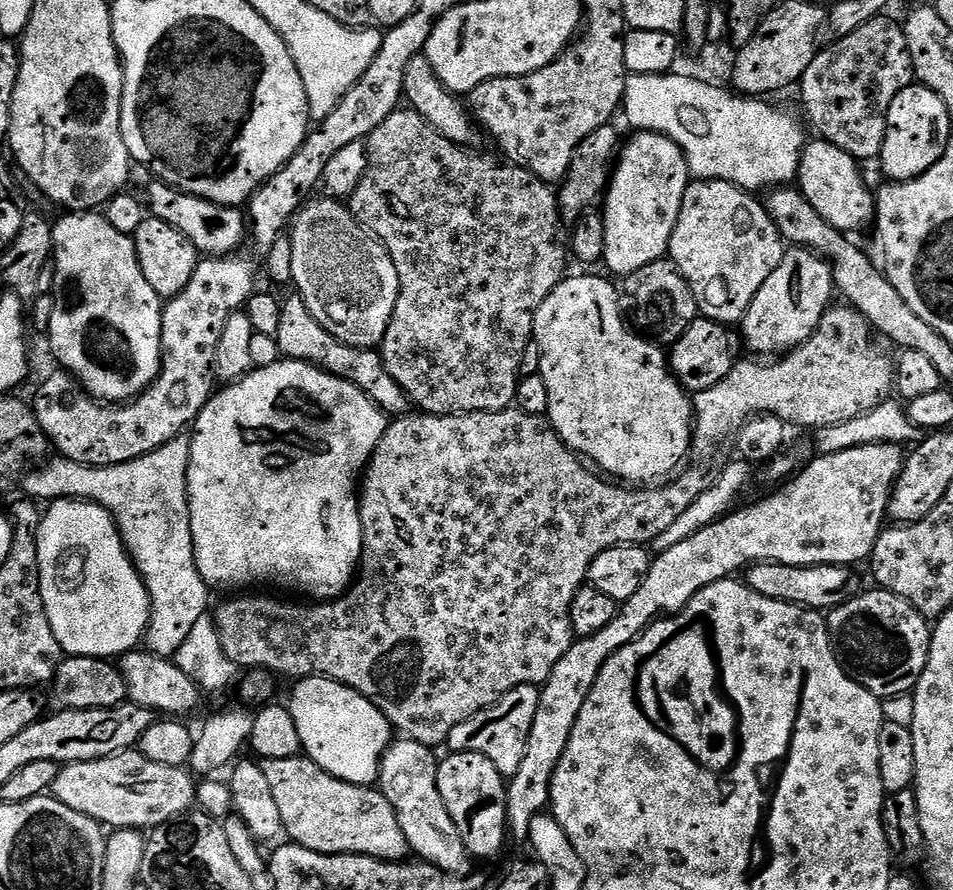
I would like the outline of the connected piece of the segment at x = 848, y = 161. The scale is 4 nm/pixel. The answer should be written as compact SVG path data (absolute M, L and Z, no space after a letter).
M809 139L800 151L800 165L796 171L795 183L800 192L822 214L830 226L845 234L856 234L871 225L876 218L876 198L873 189L864 185L864 176L860 173L861 165L846 150L838 150L829 140Z

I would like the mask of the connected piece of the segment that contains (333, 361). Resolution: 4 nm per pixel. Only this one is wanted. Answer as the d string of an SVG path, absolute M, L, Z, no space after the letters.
M292 294L288 301L285 299L281 303L280 325L275 338L281 357L313 364L331 376L337 376L358 386L358 390L362 390L362 394L366 394L366 398L370 398L370 402L374 402L374 406L381 408L384 415L389 418L409 415L409 398L394 382L394 378L390 378L379 351L370 348L355 348L334 338L334 334L327 332L318 322L318 318L314 318L314 314L310 314L306 302L299 294Z

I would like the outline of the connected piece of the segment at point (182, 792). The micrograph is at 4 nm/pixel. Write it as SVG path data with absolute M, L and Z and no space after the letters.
M129 750L101 760L63 765L50 795L62 806L70 806L70 810L78 810L78 814L86 814L109 829L155 830L183 817L180 815L196 804L197 787L197 781L184 768L162 766L150 762L139 750Z

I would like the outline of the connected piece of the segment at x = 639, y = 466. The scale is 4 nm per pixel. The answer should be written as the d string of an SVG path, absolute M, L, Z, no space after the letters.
M569 275L560 281L559 286L550 294L550 298L546 298L546 302L542 302L542 306L538 306L538 310L532 317L532 340L540 348L540 370L538 374L546 382L546 390L550 390L550 406L546 419L551 424L552 429L562 438L564 445L583 457L585 461L595 465L601 473L607 474L628 486L652 486L657 482L667 481L689 459L692 450L694 417L689 393L685 392L683 386L672 375L670 360L665 349L643 335L637 334L630 327L629 321L622 311L622 296L617 285L615 288L610 281L603 280L600 276L571 276Z

